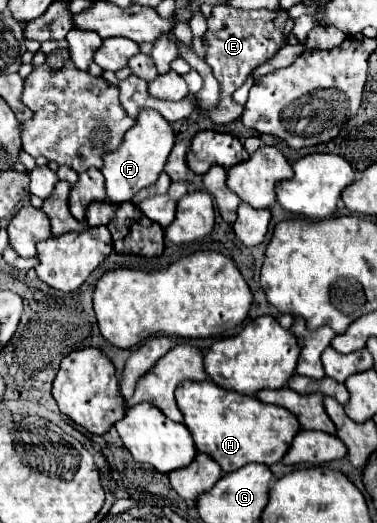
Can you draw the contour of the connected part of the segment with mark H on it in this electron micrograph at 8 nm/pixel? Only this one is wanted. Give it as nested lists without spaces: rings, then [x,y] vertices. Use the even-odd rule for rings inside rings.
[[[187,380],[175,390],[175,398],[197,450],[209,454],[223,468],[223,472],[239,470],[251,462],[261,462],[265,466],[279,462],[289,450],[293,436],[299,432],[297,418],[287,408],[263,404],[255,396],[227,392],[211,380]]]

